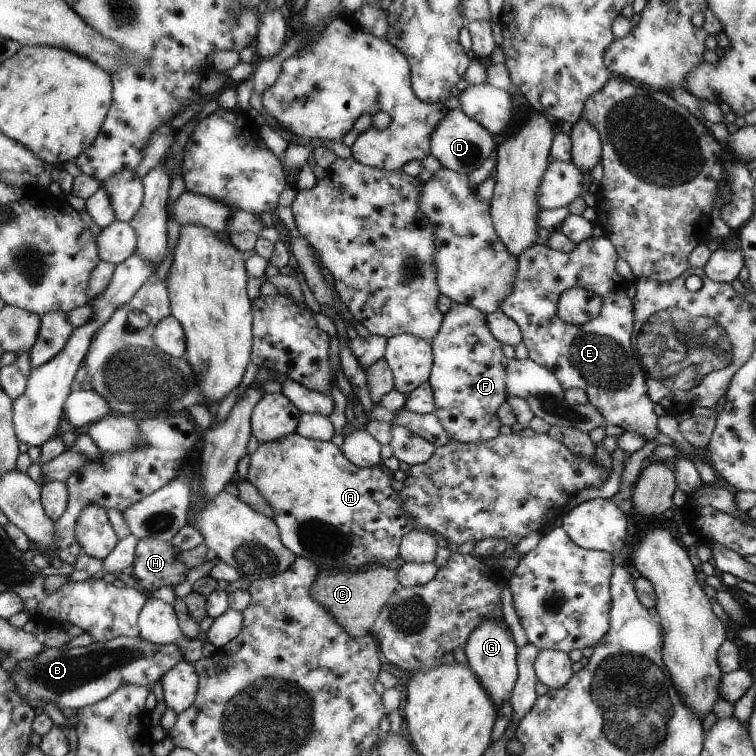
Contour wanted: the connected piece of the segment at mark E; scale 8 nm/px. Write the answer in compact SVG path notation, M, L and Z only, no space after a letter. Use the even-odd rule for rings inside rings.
M604 236L587 238L567 253L551 249L544 244L532 245L517 256L518 274L514 290L508 298L505 298L500 310L520 327L522 342L529 352L529 358L550 369L564 390L585 390L589 403L600 411L608 425L614 424L631 433L642 435L648 442L654 440L660 432L656 426L658 416L652 412L654 403L649 397L650 375L640 361L636 350L632 350L632 339L636 337L632 334L632 322L636 311L632 308L633 300L626 296L620 274L616 272L618 257L616 244ZM572 287L582 287L601 296L603 309L598 317L583 325L566 324L558 317L558 299L564 290Z

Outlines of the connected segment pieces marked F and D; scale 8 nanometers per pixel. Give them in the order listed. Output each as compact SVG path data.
M453 303L452 308L444 315L442 324L436 333L436 336L430 341L433 347L433 368L429 376L429 383L433 386L434 404L437 406L433 413L441 420L446 432L449 433L450 441L460 441L461 443L477 443L480 441L490 441L500 434L501 422L498 418L497 410L506 400L507 384L507 365L508 358L502 354L502 345L497 338L494 338L492 331L489 329L488 319L485 314L475 307Z
M460 108L448 110L441 124L437 126L432 134L432 154L438 158L443 167L460 173L469 175L476 169L480 169L486 160L496 152L496 142L492 132L488 132L486 127L473 119Z

